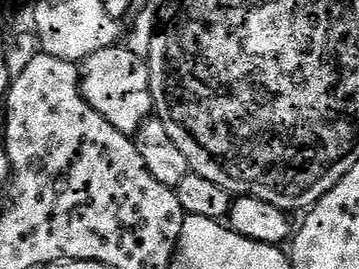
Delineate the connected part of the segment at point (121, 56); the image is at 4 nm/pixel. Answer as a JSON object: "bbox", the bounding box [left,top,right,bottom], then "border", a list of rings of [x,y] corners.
{"bbox":[82,45,153,136],"border":[[[127,45],[104,48],[85,59],[82,62],[82,89],[84,99],[123,134],[134,136],[153,117],[151,74],[147,61],[135,55]]]}

